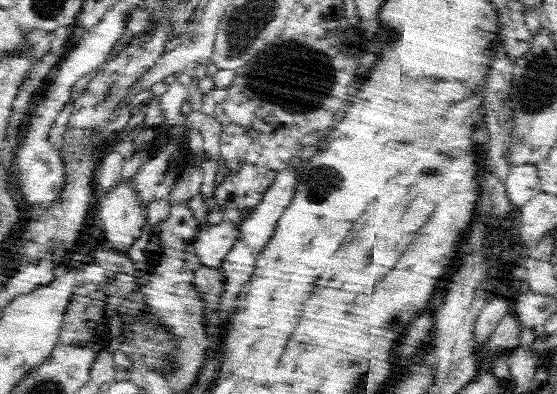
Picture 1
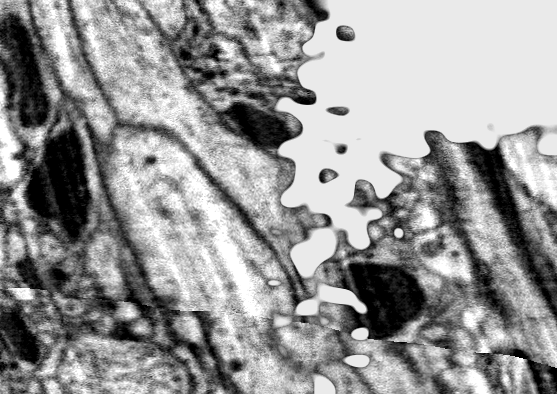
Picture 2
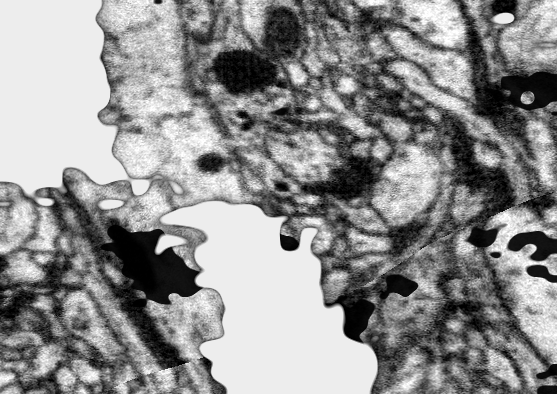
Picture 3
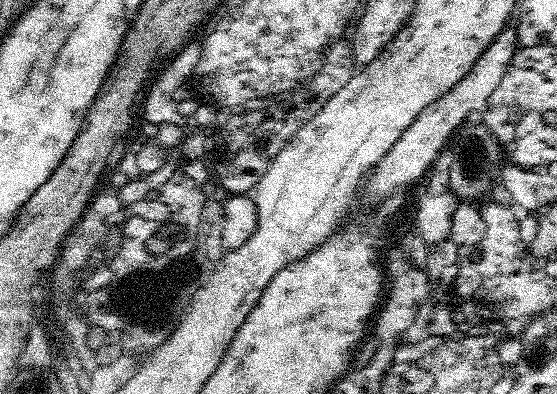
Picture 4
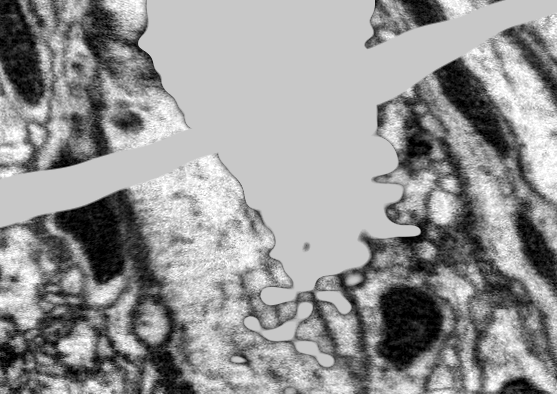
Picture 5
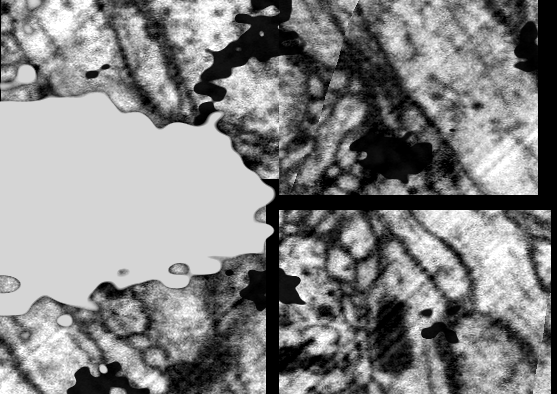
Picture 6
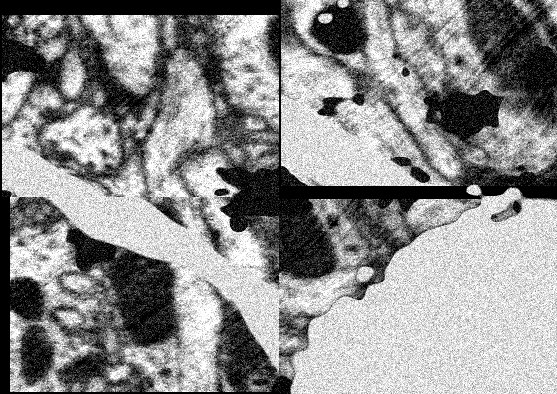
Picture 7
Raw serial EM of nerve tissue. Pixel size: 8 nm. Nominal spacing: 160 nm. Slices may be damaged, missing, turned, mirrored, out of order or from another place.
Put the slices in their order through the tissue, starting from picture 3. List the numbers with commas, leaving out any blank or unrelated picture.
3, 1, 5, 2, 4, 6, 7

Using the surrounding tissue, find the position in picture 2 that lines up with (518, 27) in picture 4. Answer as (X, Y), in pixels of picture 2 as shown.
(42, 9)

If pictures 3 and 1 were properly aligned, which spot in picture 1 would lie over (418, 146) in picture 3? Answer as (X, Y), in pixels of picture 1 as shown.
(116, 157)

